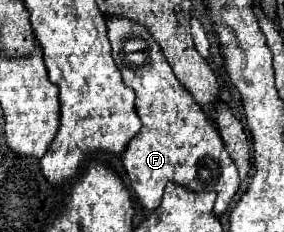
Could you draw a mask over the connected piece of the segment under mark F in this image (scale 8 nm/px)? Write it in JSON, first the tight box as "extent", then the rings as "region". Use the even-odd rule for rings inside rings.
{"extent":[105,17,239,215],"region":[[[125,17],[105,19],[109,41],[113,45],[113,59],[123,75],[125,85],[137,93],[135,107],[143,123],[141,131],[129,141],[123,153],[129,189],[147,211],[157,209],[163,197],[163,189],[169,181],[193,191],[215,189],[219,193],[215,215],[221,215],[237,193],[239,173],[235,161],[225,149],[215,121],[211,121],[211,117],[201,111],[195,97],[171,73],[159,45],[141,23]]]}

